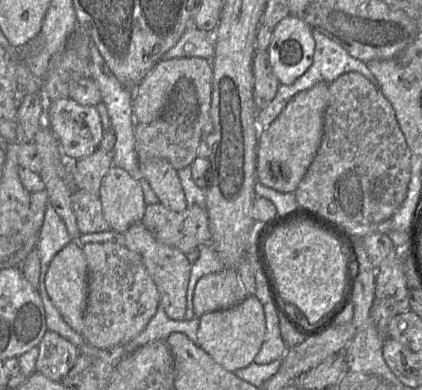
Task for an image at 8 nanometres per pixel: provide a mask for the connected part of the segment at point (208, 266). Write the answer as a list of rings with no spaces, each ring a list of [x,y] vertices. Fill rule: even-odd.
[[[204,243],[198,247],[199,257],[191,264],[190,277],[186,295],[185,319],[191,320],[195,317],[193,295],[198,280],[209,273],[221,271],[224,265],[211,243]]]

